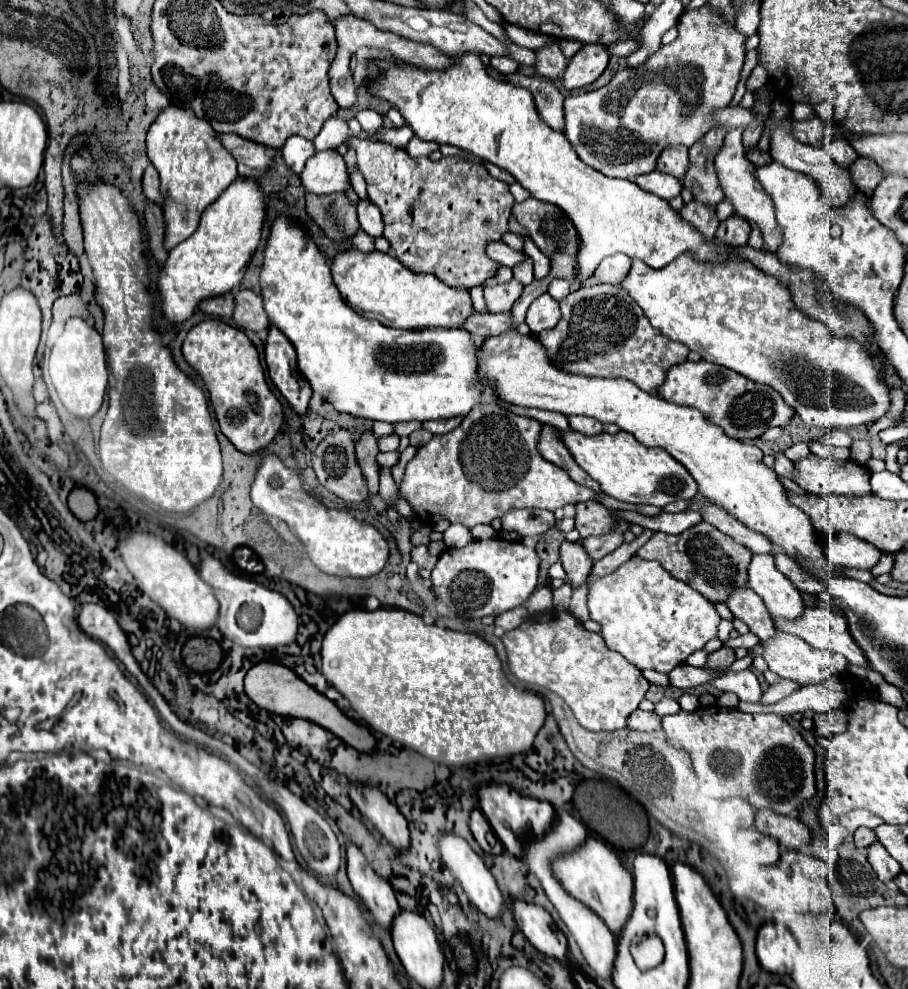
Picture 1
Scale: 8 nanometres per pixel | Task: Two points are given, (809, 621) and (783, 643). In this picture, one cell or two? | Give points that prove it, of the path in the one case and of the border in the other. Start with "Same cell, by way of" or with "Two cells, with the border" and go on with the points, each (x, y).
Two cells, with the border (777, 630), (800, 637), (814, 648), (828, 649), (836, 654), (841, 654), (848, 660), (849, 664)

